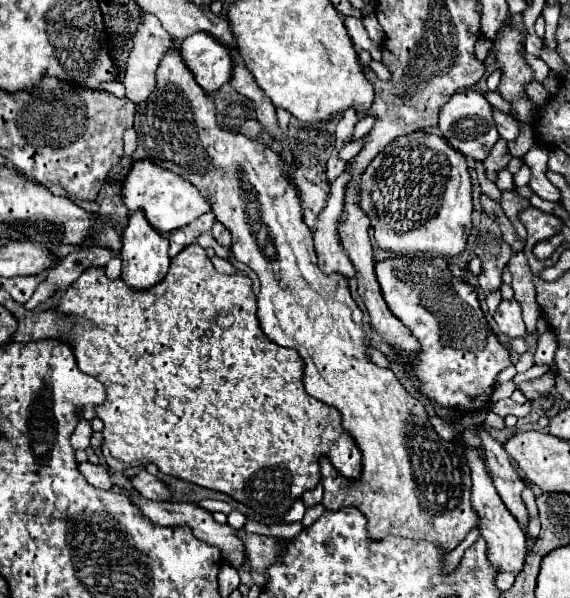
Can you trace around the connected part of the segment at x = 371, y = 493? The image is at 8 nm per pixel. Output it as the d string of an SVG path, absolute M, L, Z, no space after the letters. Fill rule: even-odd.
M174 45L172 49L168 49L158 65L158 71L156 71L156 87L154 91L148 95L146 101L142 101L138 107L136 107L136 119L134 119L134 131L138 135L138 147L132 155L132 161L138 161L138 159L150 159L154 161L156 165L164 167L164 169L170 169L174 173L178 173L180 177L188 179L198 191L206 193L206 197L210 197L210 201L214 201L214 213L216 213L216 219L222 221L230 233L232 233L232 255L246 263L260 279L260 295L258 295L258 321L260 321L260 327L262 331L266 333L266 337L282 347L292 347L298 351L298 355L302 357L304 361L304 387L310 395L314 395L316 399L324 399L324 403L328 405L334 405L340 413L342 413L342 427L354 437L356 445L360 447L362 451L362 473L358 479L346 479L344 475L340 475L334 465L330 463L328 457L320 457L320 473L322 473L322 481L324 481L324 507L326 509L342 509L346 505L354 505L358 509L362 509L362 513L366 513L368 517L368 527L370 527L370 537L374 539L382 539L382 537L388 537L388 535L402 535L402 537L412 537L412 539L426 539L426 541L432 541L436 543L438 547L446 549L446 551L452 551L458 543L462 543L462 539L474 529L478 527L480 523L480 517L478 513L474 511L472 503L470 503L470 493L472 493L472 477L470 477L470 467L468 467L468 461L466 461L466 455L464 455L464 449L456 443L456 441L444 441L438 433L434 433L434 427L430 425L430 415L424 407L424 403L406 391L406 387L400 383L400 379L396 377L396 373L392 369L382 369L378 367L370 357L368 357L368 349L370 349L370 339L366 335L366 325L364 325L364 313L360 311L360 307L356 305L356 301L352 299L350 295L350 289L348 289L348 283L346 283L346 277L342 273L332 273L332 275L326 275L320 271L318 263L316 263L316 253L314 253L314 247L312 247L312 231L308 229L308 225L304 223L304 217L302 217L302 201L300 201L300 193L298 189L292 185L292 181L284 175L282 171L282 157L272 151L268 145L264 143L258 143L256 139L250 139L242 133L232 133L232 131L226 131L222 127L218 127L216 123L216 107L214 107L214 99L202 91L202 87L198 87L194 75L190 69L186 69L186 63L182 59L182 53L178 49L178 45Z

